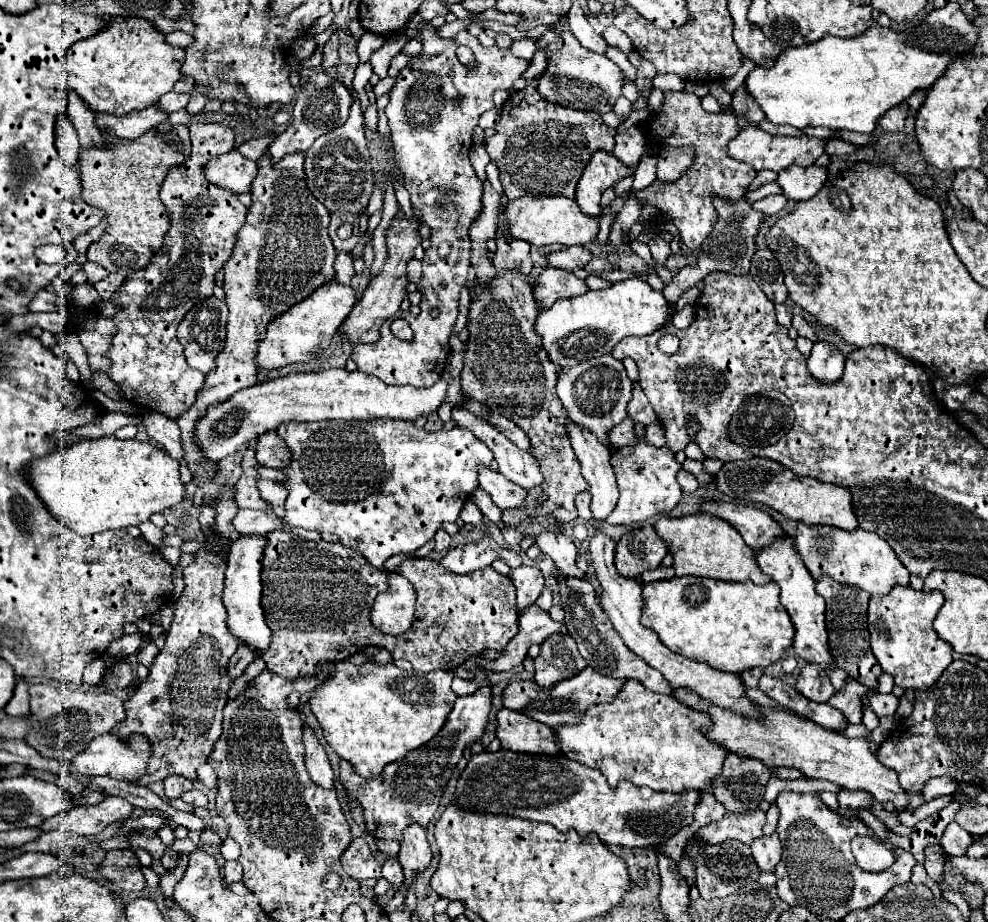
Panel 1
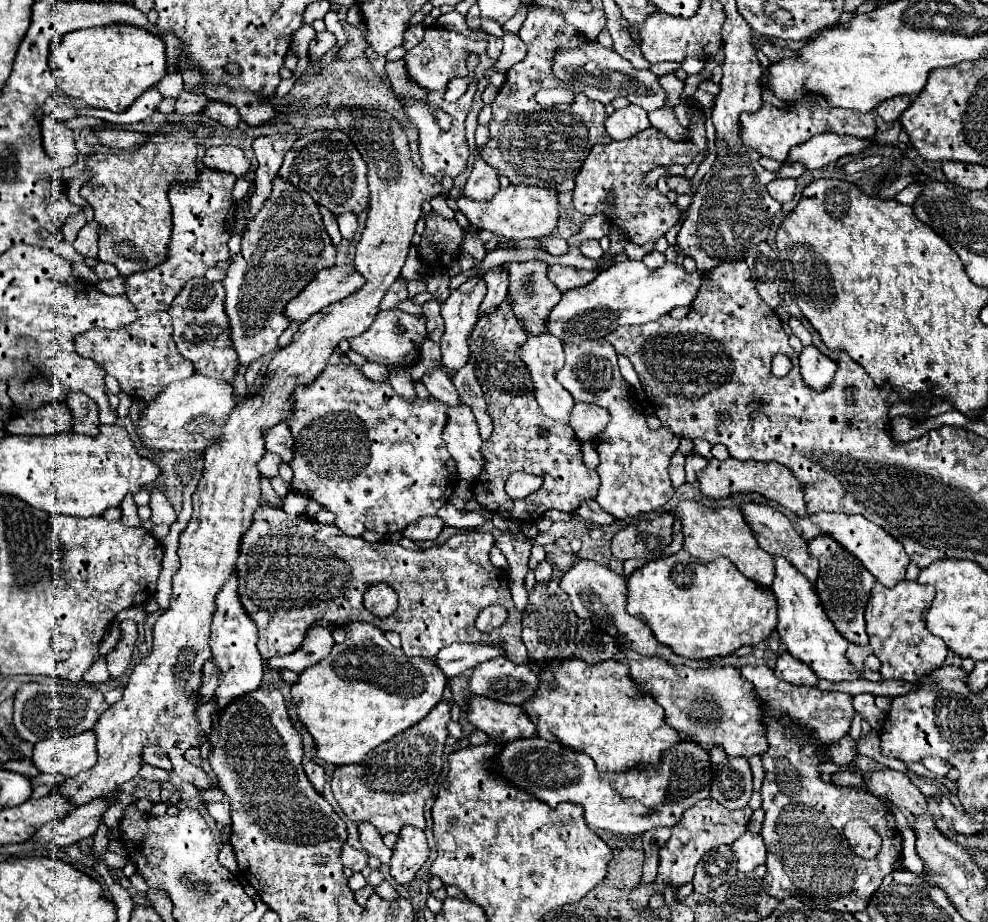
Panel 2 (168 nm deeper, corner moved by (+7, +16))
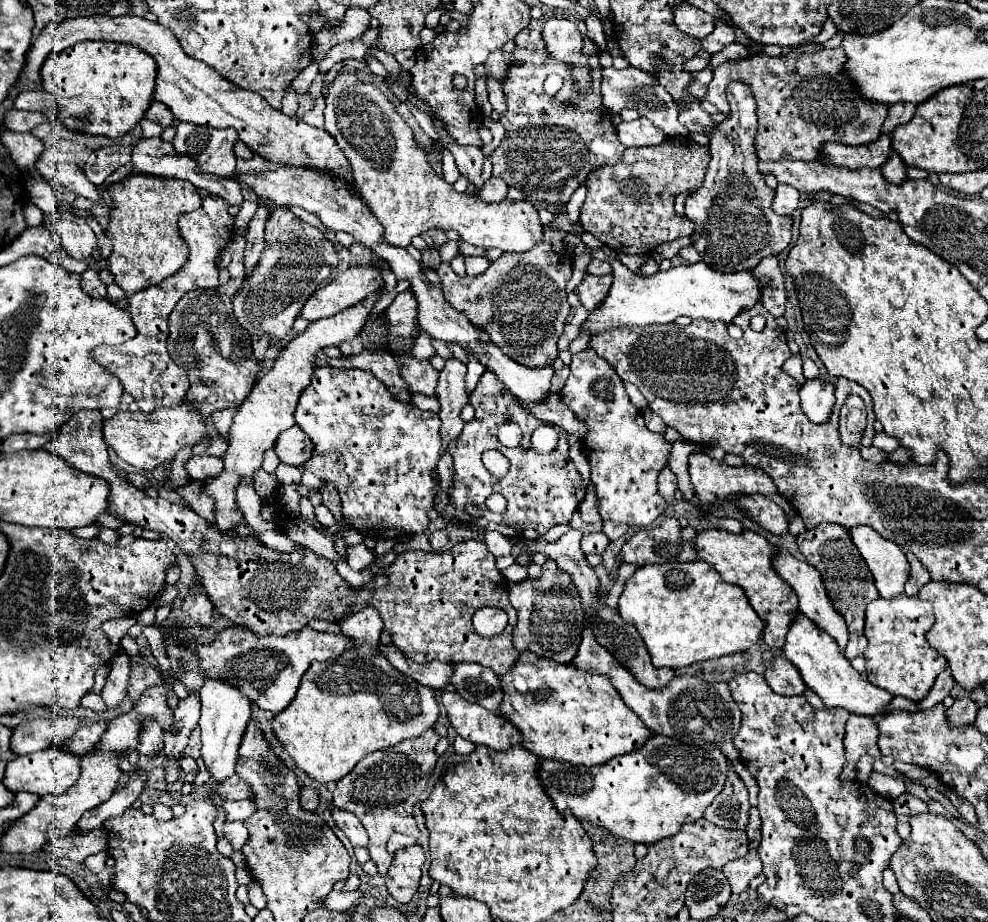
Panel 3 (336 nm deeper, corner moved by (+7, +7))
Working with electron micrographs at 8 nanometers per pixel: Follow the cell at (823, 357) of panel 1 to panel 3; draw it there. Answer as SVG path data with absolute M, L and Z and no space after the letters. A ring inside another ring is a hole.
M814 379L806 381L800 389L800 401L802 411L812 423L824 423L828 421L832 407L834 407L834 385L826 379Z

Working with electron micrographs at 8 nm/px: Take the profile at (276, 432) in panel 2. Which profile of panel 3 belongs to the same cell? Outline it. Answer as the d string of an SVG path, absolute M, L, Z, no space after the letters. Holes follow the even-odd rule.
M292 425L292 429L280 433L274 451L282 463L300 467L308 461L308 457L312 457L312 449L314 445L310 437L298 425Z

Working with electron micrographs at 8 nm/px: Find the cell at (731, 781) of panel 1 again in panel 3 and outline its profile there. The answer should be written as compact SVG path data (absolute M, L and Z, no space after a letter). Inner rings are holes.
M730 769L722 793L710 803L710 807L704 813L704 819L724 829L744 829L748 825L748 817L750 817L748 791L742 779Z

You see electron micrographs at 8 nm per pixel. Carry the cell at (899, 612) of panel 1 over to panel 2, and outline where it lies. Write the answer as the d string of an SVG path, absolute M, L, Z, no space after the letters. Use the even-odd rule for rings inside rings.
M908 580L898 582L894 588L886 588L880 582L874 584L866 606L866 634L870 636L874 654L882 662L882 678L900 678L916 684L916 680L920 680L924 674L944 664L948 646L926 628L926 612L932 600L934 588L928 584Z

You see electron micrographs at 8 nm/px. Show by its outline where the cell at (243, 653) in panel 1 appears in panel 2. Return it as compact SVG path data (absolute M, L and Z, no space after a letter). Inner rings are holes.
M208 660L208 664L204 664L202 688L200 688L200 692L198 692L198 694L202 696L200 702L208 702L208 700L212 698L212 694L214 694L214 690L216 690L216 684L218 684L218 676L220 676L220 672L218 672L216 664L214 664L212 660Z

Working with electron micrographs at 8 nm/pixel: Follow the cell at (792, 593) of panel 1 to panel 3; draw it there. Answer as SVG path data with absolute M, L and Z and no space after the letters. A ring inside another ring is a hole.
M798 613L790 625L790 631L786 635L786 645L784 645L784 657L798 667L806 687L812 689L824 701L824 707L842 707L848 713L866 715L866 717L888 713L892 695L872 685L870 681L862 679L860 673L852 669L850 661L840 653L840 649L836 647L836 641L826 631L820 631L802 613Z

